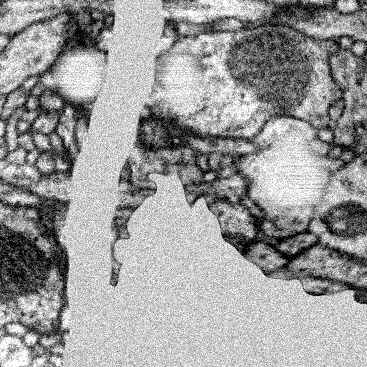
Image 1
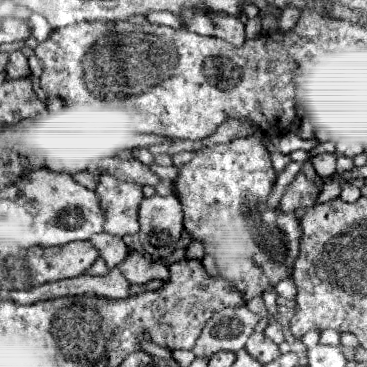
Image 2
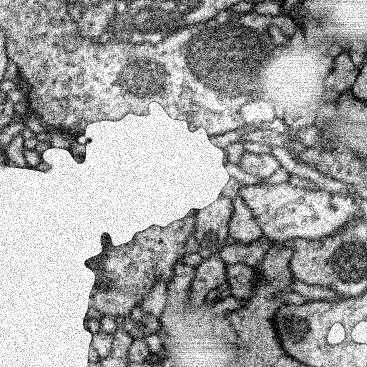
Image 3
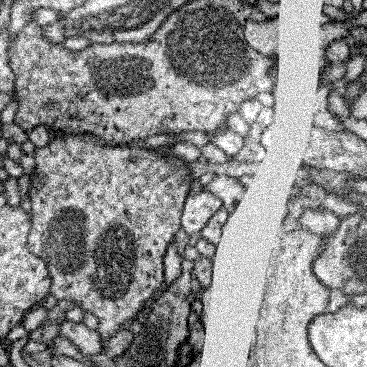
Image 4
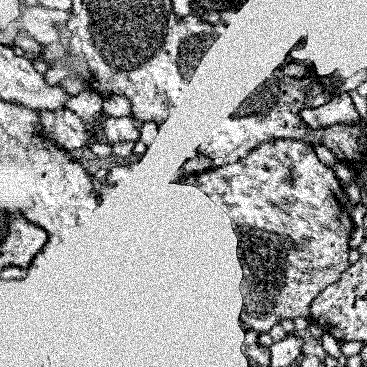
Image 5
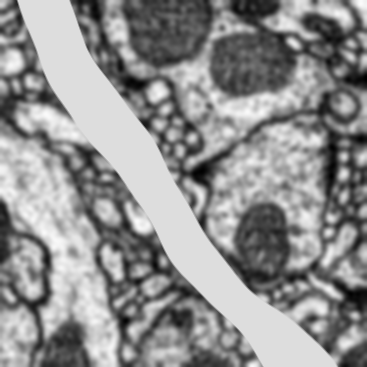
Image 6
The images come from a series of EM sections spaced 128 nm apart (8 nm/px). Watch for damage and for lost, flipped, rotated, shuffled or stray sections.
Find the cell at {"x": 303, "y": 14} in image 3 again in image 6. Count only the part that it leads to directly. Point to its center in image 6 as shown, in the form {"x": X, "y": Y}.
{"x": 32, "y": 83}

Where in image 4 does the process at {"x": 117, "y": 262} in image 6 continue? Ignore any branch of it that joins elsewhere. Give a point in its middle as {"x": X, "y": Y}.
{"x": 211, "y": 232}

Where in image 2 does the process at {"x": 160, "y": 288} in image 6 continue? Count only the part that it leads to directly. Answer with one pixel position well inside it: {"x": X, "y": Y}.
{"x": 113, "y": 286}

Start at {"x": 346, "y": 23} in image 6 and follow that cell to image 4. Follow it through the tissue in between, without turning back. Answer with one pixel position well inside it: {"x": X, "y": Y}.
{"x": 128, "y": 15}

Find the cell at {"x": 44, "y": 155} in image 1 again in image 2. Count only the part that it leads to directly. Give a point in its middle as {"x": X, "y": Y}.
{"x": 301, "y": 193}

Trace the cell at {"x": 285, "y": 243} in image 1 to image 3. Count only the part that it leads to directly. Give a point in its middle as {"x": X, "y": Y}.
{"x": 249, "y": 255}

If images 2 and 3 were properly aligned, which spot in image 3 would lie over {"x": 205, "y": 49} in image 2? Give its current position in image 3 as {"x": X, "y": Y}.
{"x": 161, "y": 49}

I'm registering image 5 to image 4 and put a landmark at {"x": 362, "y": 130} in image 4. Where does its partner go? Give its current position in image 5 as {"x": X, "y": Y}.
{"x": 13, "y": 114}

